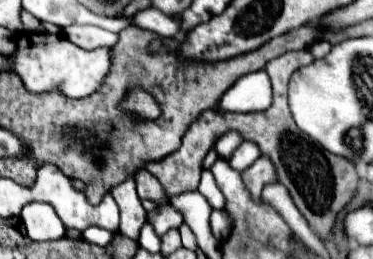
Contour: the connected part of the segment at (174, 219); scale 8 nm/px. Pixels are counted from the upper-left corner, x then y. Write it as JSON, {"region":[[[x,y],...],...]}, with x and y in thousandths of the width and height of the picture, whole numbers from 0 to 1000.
{"region":[[[445,792],[445,799],[429,799],[429,807],[408,815],[408,822],[397,822],[391,853],[413,876],[413,900],[424,915],[434,915],[450,884],[488,869],[488,830],[461,792]]]}

